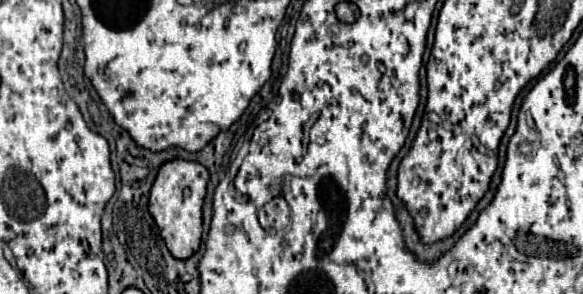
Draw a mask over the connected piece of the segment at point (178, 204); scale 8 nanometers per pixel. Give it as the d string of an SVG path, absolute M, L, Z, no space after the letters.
M171 159L171 161L165 161L157 171L157 177L149 195L149 213L153 215L167 249L177 259L187 259L193 251L199 249L201 231L203 231L201 205L207 191L207 183L209 183L209 171L197 161Z

